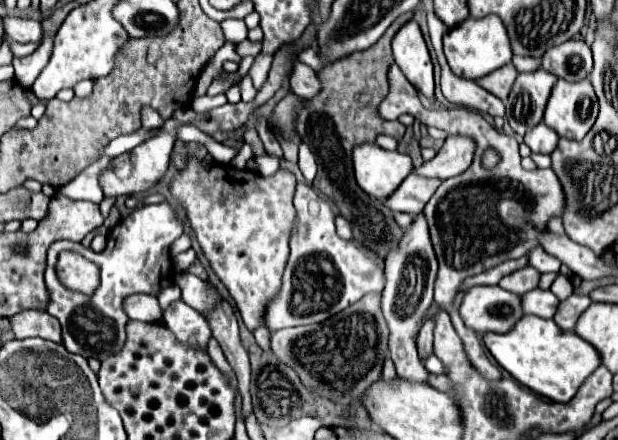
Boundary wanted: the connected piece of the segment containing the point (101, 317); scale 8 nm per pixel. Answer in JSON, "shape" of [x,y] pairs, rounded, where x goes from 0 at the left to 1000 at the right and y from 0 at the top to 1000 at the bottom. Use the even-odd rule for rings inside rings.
{"shape":[[[270,459],[244,464],[218,477],[206,495],[196,500],[196,523],[189,527],[189,541],[180,536],[176,555],[167,573],[150,573],[147,564],[138,564],[134,555],[118,550],[89,550],[83,568],[76,573],[76,609],[73,609],[73,645],[79,659],[79,691],[76,709],[95,727],[99,759],[102,759],[102,786],[128,805],[134,814],[157,814],[170,818],[183,805],[193,805],[202,786],[206,759],[206,714],[199,705],[199,682],[212,668],[248,668],[254,673],[261,659],[261,641],[270,645],[270,573],[273,559],[296,532],[293,505],[283,495],[280,473]],[[99,568],[121,568],[131,582],[144,586],[147,595],[163,605],[163,650],[160,659],[138,677],[128,664],[115,664],[99,650],[89,623],[89,595]],[[170,800],[170,814],[160,814]]]}

